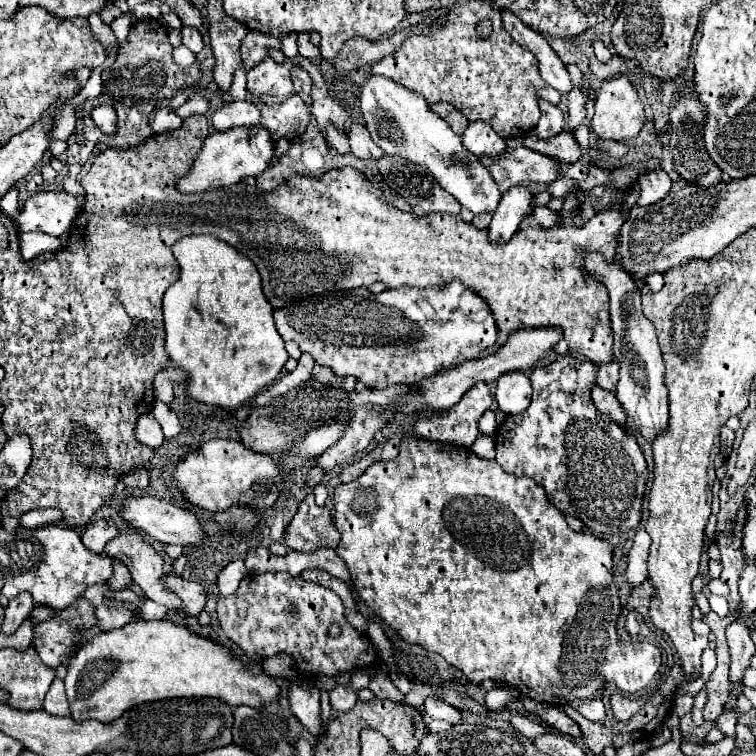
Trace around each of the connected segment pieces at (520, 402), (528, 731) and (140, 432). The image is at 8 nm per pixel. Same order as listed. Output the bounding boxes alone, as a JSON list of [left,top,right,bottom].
[[495,372,531,414],[511,716,547,740],[135,414,165,448]]

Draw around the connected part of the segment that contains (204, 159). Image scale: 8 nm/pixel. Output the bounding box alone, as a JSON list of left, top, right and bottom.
[177,128,275,192]

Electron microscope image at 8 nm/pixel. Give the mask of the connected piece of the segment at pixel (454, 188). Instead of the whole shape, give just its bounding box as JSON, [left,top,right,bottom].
[361,76,501,214]

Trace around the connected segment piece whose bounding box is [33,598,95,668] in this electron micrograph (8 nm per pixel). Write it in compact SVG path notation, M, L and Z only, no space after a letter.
M79 598L75 604L61 610L51 620L35 626L33 646L37 648L41 660L45 660L47 666L57 668L77 650L83 634L77 634L75 630L89 630L95 624L93 610L93 604Z

